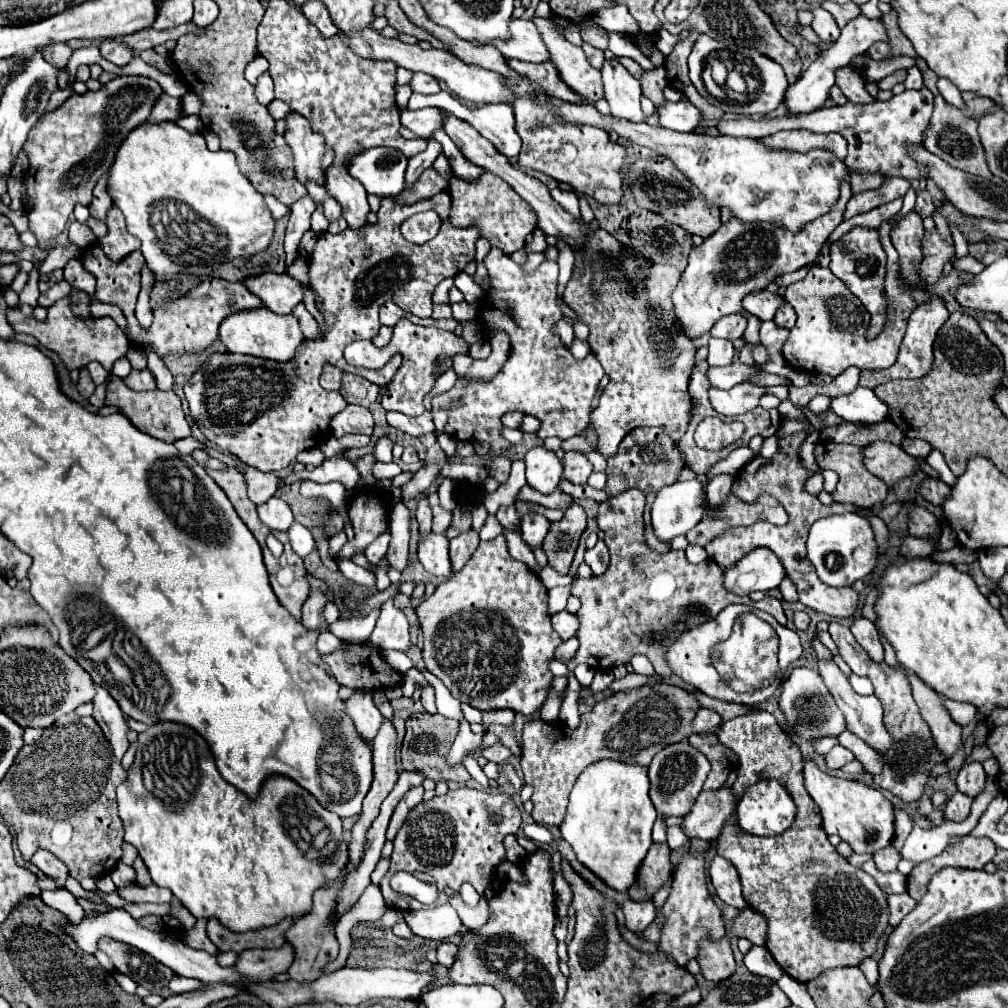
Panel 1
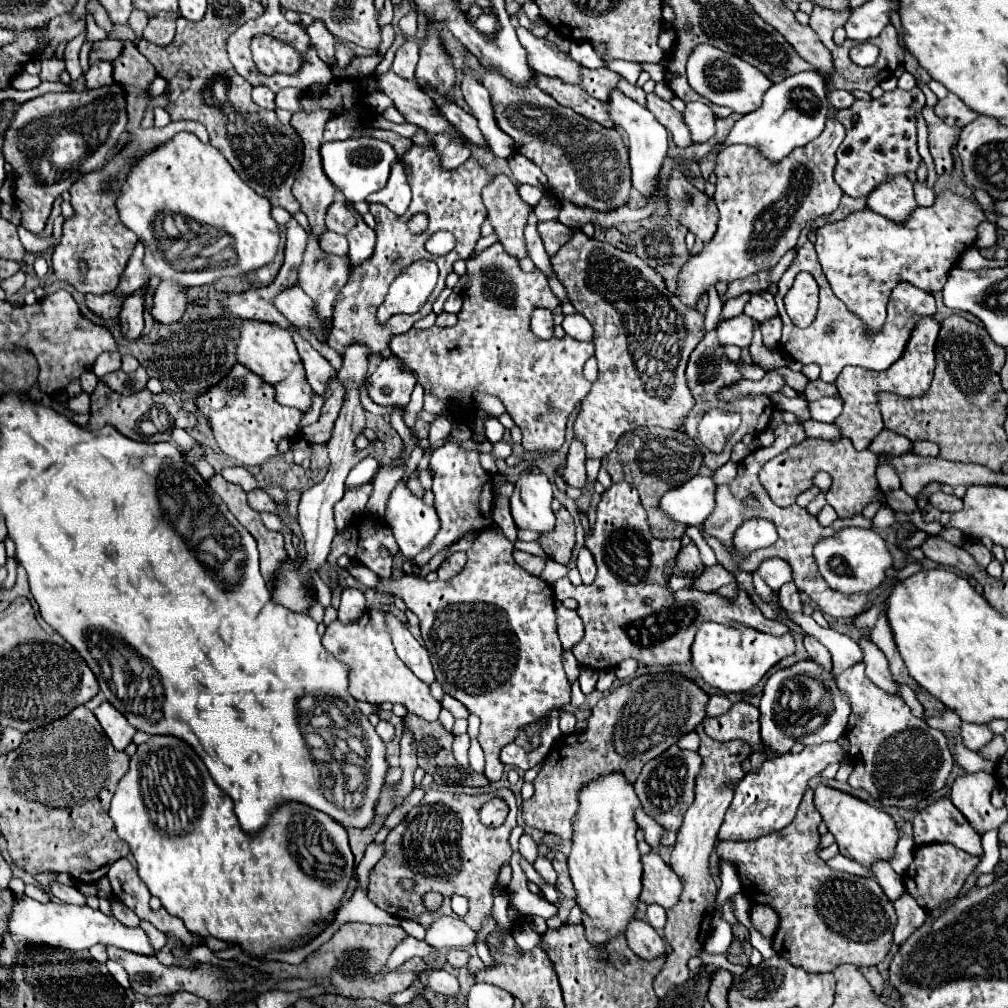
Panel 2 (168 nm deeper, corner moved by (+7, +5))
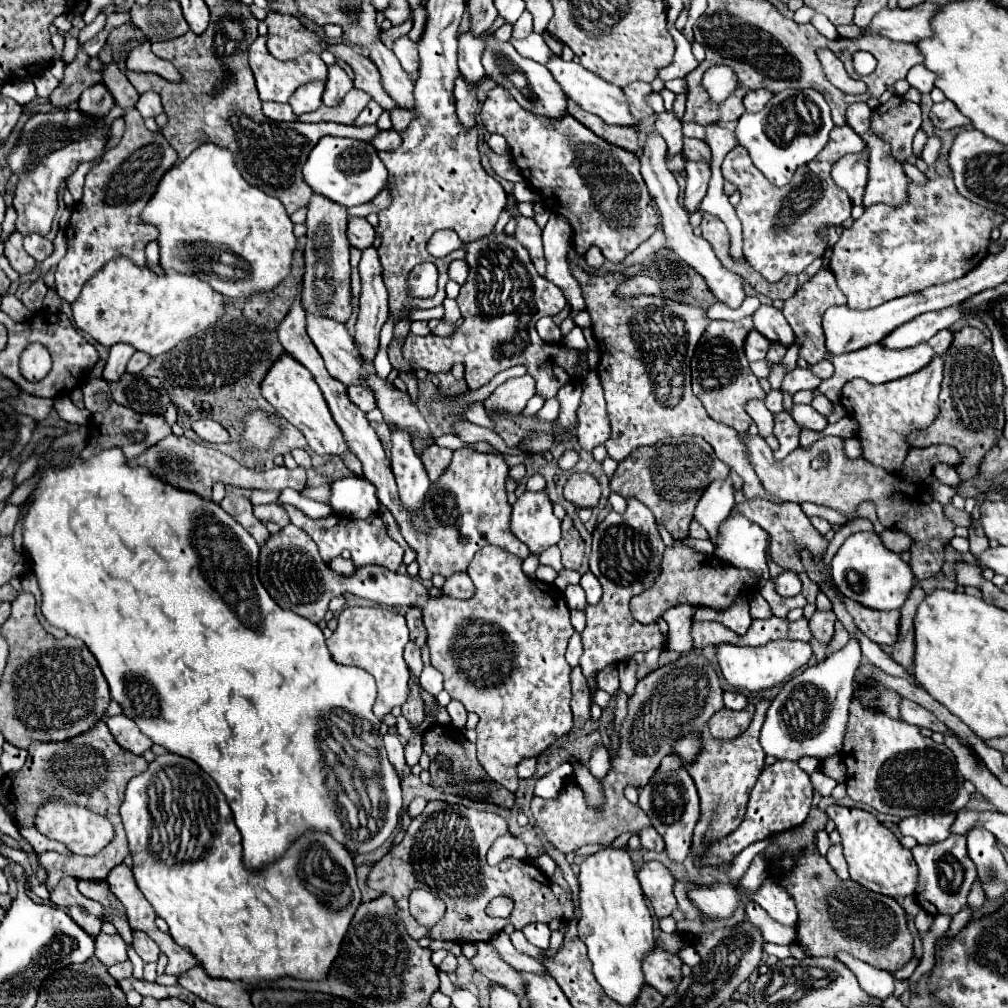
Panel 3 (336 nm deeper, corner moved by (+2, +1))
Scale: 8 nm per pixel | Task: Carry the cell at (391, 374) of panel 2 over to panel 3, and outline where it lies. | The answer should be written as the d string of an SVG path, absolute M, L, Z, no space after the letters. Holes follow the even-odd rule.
M350 386L348 396L358 408L362 408L362 412L370 412L370 410L378 408L374 392L368 386Z

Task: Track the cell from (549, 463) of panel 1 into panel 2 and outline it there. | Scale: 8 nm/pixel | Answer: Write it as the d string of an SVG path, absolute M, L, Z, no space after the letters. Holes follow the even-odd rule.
M525 470L515 482L511 496L511 514L519 530L549 532L555 528L555 514L551 510L551 482L543 472L531 474Z

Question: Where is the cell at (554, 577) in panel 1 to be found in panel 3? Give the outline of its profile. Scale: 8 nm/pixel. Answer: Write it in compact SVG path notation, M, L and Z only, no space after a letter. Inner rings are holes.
M562 570L562 572L556 576L554 586L556 586L558 590L566 590L568 584L578 584L578 580L580 580L580 574L578 574L578 572L574 572L574 570Z

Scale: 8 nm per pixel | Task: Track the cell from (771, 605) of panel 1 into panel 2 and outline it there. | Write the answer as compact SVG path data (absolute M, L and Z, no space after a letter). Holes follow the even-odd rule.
M627 482L613 484L603 494L603 498L597 506L597 522L595 522L593 532L585 538L585 548L589 548L589 552L595 556L595 564L597 564L595 582L591 586L583 586L583 584L573 586L567 578L563 578L553 584L557 600L575 598L579 602L577 614L585 624L585 638L573 648L573 656L577 658L577 662L583 668L593 668L599 672L599 670L615 668L625 658L633 658L647 666L653 666L653 664L669 666L675 662L687 662L687 660L691 660L693 636L697 634L697 628L703 622L719 622L719 624L729 624L729 626L741 624L741 626L747 626L747 628L753 628L753 630L759 630L765 634L773 634L773 636L791 632L787 624L781 624L777 620L767 620L743 590L739 590L739 598L733 602L721 598L719 594L699 592L695 588L683 588L679 592L671 592L669 578L663 576L663 568L669 560L675 560L675 556L681 550L681 542L679 540L661 540L651 534L651 528L647 522L647 512L639 502L639 494ZM647 598L653 600L651 606L645 604Z

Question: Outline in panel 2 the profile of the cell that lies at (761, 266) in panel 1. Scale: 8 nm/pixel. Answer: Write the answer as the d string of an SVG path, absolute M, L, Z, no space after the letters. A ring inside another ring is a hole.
M829 118L817 140L795 148L785 160L769 164L755 148L737 144L717 156L715 204L721 214L715 238L697 256L691 256L679 274L677 296L691 308L697 306L709 286L719 280L747 278L759 270L773 268L779 258L795 248L801 230L823 214L837 210L843 196L833 180L835 152L845 138L845 126Z

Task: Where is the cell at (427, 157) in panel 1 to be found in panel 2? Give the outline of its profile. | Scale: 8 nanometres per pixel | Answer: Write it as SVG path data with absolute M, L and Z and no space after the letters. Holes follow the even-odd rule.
M395 162L391 168L391 176L387 180L387 186L383 190L377 190L371 194L367 204L383 204L395 214L405 214L409 204L411 204L411 188L407 184L407 176L403 170L403 162Z

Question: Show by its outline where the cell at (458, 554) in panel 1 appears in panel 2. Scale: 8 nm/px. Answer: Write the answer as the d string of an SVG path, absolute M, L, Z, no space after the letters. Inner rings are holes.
M457 552L457 554L453 554L449 560L445 560L445 562L439 566L437 574L439 574L441 580L451 580L451 578L457 576L463 568L465 568L465 552Z

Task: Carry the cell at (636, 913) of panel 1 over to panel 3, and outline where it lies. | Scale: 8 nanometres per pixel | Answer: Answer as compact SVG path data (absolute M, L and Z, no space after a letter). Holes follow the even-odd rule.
M654 946L654 950L650 950L650 954L646 954L642 960L642 972L646 976L646 982L658 988L658 992L664 996L670 996L670 992L674 992L680 984L680 966L680 958L660 946Z

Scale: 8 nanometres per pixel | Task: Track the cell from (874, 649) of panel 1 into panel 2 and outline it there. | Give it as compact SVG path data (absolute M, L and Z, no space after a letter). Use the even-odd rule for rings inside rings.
M861 638L859 646L865 652L865 666L867 666L867 676L871 678L871 682L875 682L883 692L899 696L899 684L893 680L889 672L887 658L873 646L869 638Z

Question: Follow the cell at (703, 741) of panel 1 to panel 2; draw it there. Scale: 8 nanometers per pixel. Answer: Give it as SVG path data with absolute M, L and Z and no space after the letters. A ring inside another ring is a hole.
M701 724L695 728L695 732L701 738L701 746L699 746L697 754L701 756L703 764L701 764L701 772L697 774L697 780L695 780L695 802L685 812L683 826L677 832L677 844L671 852L671 868L681 878L683 892L681 892L679 902L667 910L665 940L671 946L671 954L665 960L665 968L655 976L655 994L657 996L665 996L667 990L683 984L689 978L687 960L701 952L707 932L711 928L711 918L713 918L715 898L717 898L719 888L709 870L709 856L715 848L717 832L719 832L719 826L723 824L725 812L733 800L733 788L745 776L741 762L751 756L751 748L749 748L749 744L745 744L745 740L717 742L703 732ZM727 784L733 788L723 788Z

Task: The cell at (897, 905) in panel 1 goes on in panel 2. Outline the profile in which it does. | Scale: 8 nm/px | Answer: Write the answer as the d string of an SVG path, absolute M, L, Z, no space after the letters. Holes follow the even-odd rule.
M903 894L895 902L897 910L897 926L895 926L895 944L901 946L915 930L919 930L925 922L925 912L919 908L911 894Z

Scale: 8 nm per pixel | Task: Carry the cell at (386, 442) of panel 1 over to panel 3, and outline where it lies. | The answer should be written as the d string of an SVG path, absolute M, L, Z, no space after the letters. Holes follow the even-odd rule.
M348 476L332 482L330 506L336 514L354 518L366 518L376 514L380 508L376 488L370 480L364 480L364 476Z

